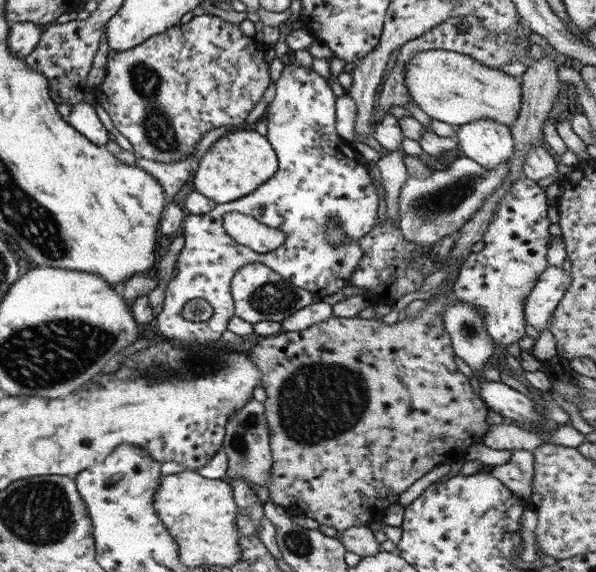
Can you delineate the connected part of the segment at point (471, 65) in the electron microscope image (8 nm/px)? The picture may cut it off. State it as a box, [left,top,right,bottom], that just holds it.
[404,49,522,127]

